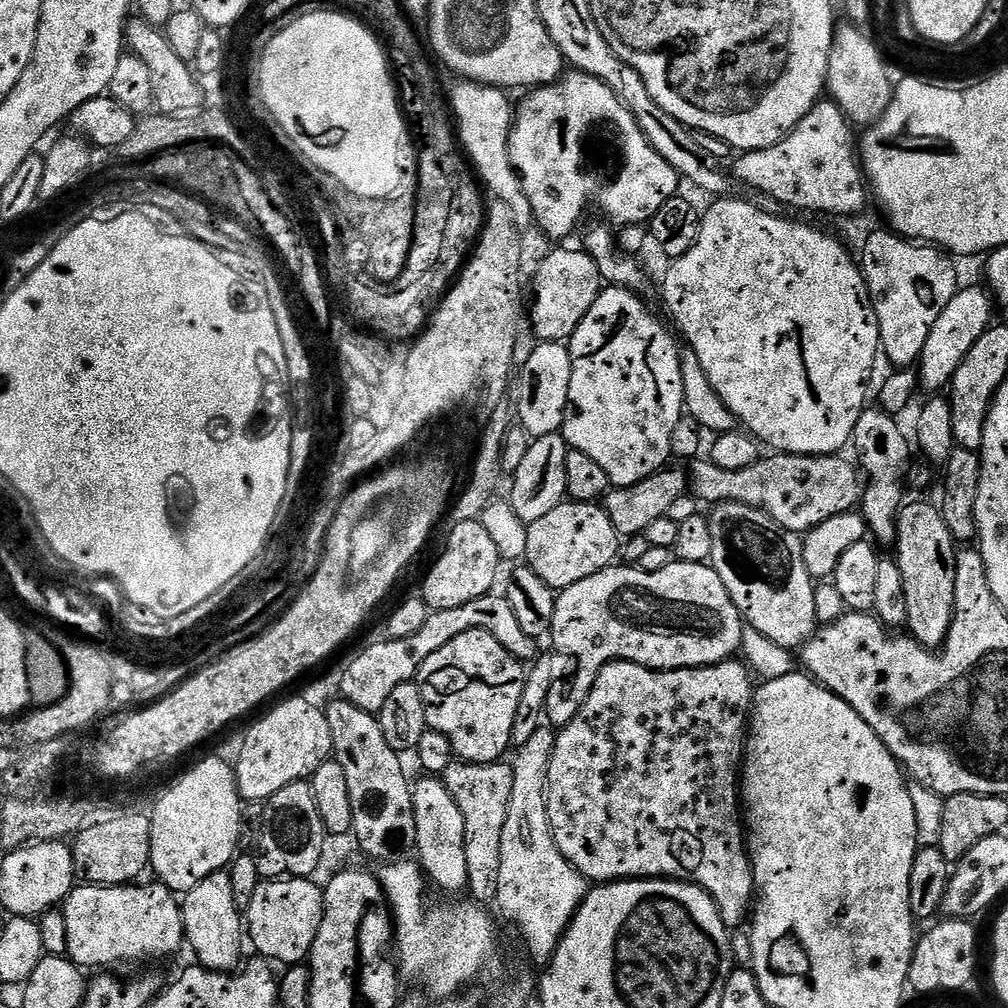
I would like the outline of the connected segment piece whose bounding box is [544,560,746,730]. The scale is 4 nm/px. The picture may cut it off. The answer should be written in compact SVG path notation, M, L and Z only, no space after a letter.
M685 560L668 564L662 570L654 570L653 572L644 572L639 566L613 566L603 568L598 574L590 574L590 578L582 578L582 582L574 582L574 586L559 589L556 605L554 606L554 622L550 633L550 641L564 656L569 656L576 663L576 669L572 672L569 680L558 678L554 682L554 686L550 686L550 698L546 698L546 706L544 707L544 715L547 723L552 728L559 730L565 728L570 722L574 722L578 710L582 710L582 702L586 702L586 698L590 694L590 690L594 686L594 682L598 678L600 671L608 664L613 664L616 660L629 660L632 664L641 664L647 668L657 670L667 670L670 668L705 668L711 664L720 664L723 660L735 657L741 651L743 642L743 632L746 627L745 621L742 619L739 610L734 606L734 602L730 598L730 594L726 590L726 586L722 582L722 578L718 578L718 574L713 570L711 563L691 564Z

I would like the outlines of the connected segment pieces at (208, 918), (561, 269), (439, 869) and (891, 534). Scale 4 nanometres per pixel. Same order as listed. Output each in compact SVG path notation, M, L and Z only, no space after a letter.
M227 871L202 878L198 886L183 893L184 939L187 947L197 956L199 967L212 972L231 973L240 960L240 947L246 944L246 924L234 904L233 887Z
M568 246L553 247L541 262L534 281L536 297L532 300L530 328L540 342L564 342L572 337L582 318L594 306L602 291L600 271L594 258L583 250L575 252Z
M417 779L412 788L412 802L417 826L415 851L418 854L420 852L418 863L424 869L425 877L448 892L456 892L459 888L467 889L466 822L463 821L462 810L451 797L443 779Z
M879 406L865 407L854 426L854 434L850 441L851 451L860 452L859 467L863 475L868 475L868 484L866 480L859 499L859 511L864 517L871 539L881 540L888 546L896 543L896 519L900 517L900 509L906 500L904 497L906 486L903 480L910 464L908 461L910 440L909 437L908 440L904 437L899 422L895 415L884 412Z

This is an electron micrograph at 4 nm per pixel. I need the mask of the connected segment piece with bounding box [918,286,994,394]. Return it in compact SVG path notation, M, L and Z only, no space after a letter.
M964 286L957 290L954 298L950 298L946 305L946 310L938 314L938 322L934 322L934 327L930 329L918 361L919 387L923 390L925 388L925 393L943 393L951 385L958 366L962 366L962 358L970 354L974 342L978 342L978 338L982 338L982 334L993 327L994 301L983 287L980 288Z

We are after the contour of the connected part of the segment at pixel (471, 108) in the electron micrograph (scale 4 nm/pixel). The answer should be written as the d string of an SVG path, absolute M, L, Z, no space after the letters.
M460 82L457 85L457 88L450 92L450 107L458 129L458 139L479 183L487 191L489 188L499 203L509 206L523 205L525 198L520 185L520 175L513 170L508 153L508 135L512 132L514 104L504 97L507 95L501 89L471 82Z

